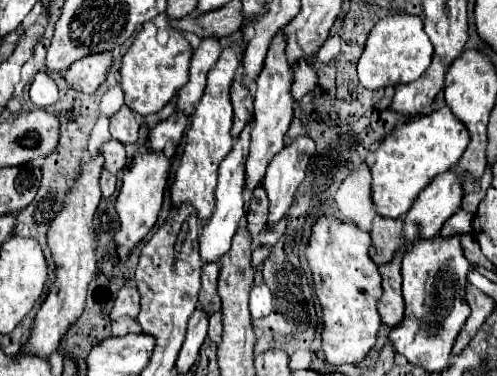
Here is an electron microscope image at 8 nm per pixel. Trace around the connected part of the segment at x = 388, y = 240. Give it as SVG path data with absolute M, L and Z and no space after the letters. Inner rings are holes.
M376 214L374 218L374 226L372 226L372 248L370 248L370 256L372 260L382 266L388 264L394 254L406 244L402 238L402 228L404 228L404 220L390 220L386 216Z

